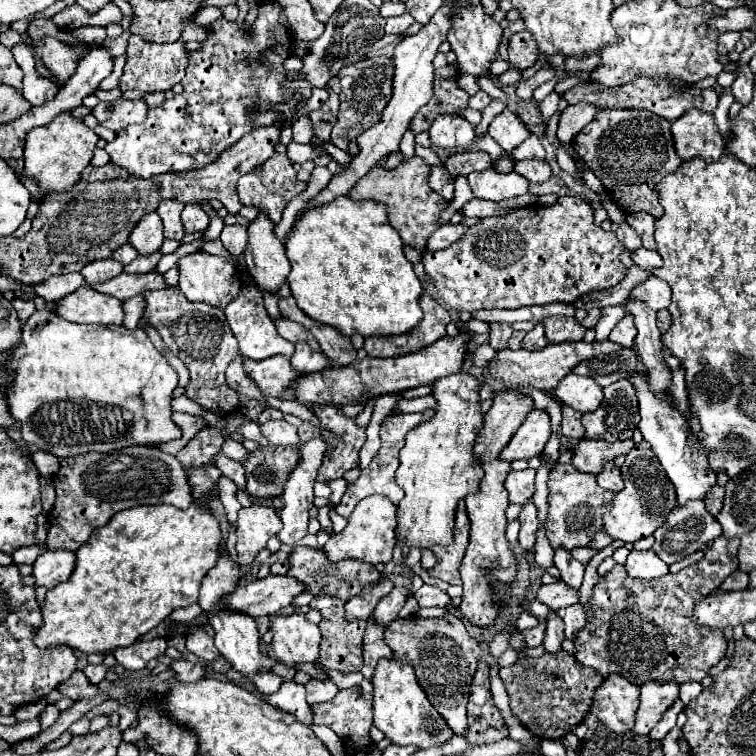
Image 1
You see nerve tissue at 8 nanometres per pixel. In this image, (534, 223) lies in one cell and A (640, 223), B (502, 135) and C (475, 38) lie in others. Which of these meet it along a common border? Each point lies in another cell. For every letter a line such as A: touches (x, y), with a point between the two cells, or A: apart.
A: apart
B: apart
C: apart

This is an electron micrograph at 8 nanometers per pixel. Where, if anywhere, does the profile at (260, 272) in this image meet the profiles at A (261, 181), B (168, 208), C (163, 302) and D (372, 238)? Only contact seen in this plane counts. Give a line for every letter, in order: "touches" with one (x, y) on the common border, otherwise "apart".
A: touches (268, 218)
B: apart
C: apart
D: touches (288, 261)

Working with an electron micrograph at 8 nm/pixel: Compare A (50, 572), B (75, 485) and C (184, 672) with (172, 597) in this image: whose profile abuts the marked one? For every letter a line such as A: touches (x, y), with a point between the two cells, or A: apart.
A: touches (70, 574)
B: touches (133, 507)
C: apart

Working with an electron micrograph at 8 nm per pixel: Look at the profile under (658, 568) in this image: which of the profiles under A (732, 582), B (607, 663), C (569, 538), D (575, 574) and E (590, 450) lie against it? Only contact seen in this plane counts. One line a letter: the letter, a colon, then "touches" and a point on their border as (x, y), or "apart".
A: apart
B: touches (641, 578)
C: apart
D: apart
E: apart

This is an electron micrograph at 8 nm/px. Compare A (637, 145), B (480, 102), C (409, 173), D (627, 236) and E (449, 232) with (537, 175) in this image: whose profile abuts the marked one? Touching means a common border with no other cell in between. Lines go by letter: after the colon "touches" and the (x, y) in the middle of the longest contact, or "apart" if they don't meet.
A: apart
B: apart
C: apart
D: apart
E: apart

